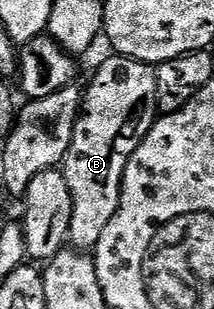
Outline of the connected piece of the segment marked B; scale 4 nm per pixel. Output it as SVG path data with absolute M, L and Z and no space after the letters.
M116 53L110 56L110 59L102 61L101 68L94 73L89 88L87 86L84 88L81 114L77 119L74 136L71 137L70 147L66 151L63 162L67 189L71 189L71 201L73 202L69 243L77 249L96 248L99 237L103 237L103 229L107 229L111 217L115 217L119 209L121 182L123 173L127 169L127 161L135 153L135 149L139 149L139 145L159 118L157 94L155 93L156 66Z

